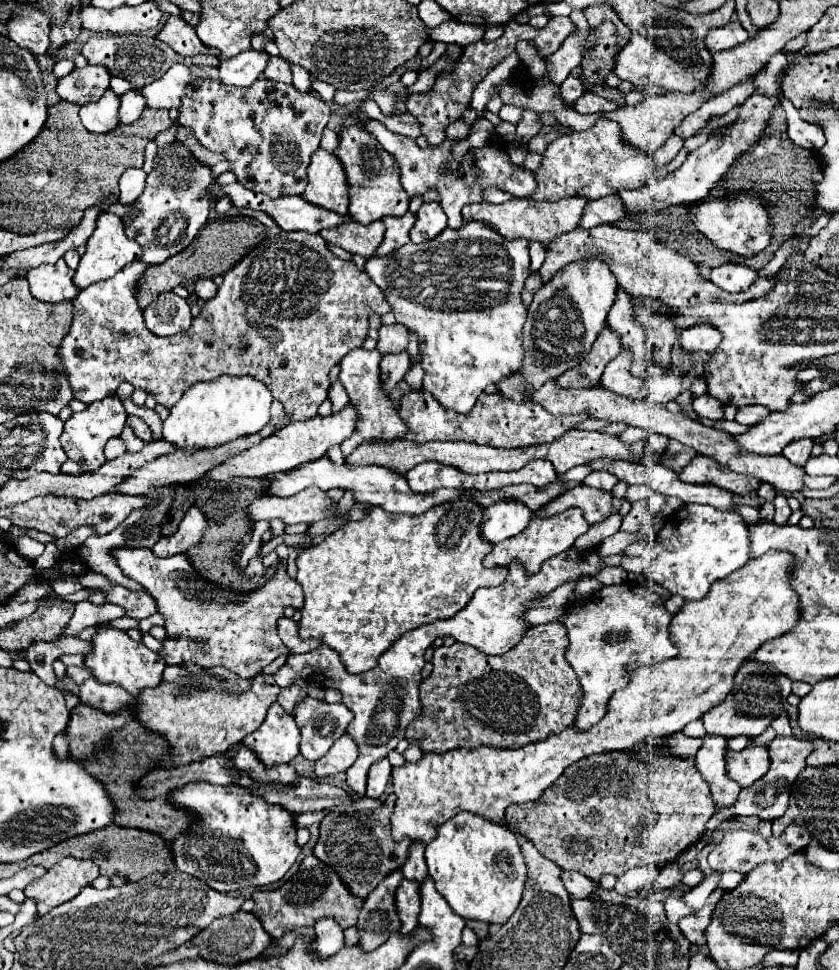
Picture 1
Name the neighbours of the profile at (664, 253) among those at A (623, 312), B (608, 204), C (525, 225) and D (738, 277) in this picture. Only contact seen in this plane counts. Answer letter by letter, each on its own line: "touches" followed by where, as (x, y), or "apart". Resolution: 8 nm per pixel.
A: touches (626, 290)
B: touches (593, 227)
C: touches (558, 237)
D: touches (728, 291)

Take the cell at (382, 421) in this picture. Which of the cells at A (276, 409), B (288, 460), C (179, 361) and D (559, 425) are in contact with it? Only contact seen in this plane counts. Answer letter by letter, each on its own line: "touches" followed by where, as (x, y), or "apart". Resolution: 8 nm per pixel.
A: apart
B: touches (355, 424)
C: touches (348, 352)
D: touches (402, 422)

